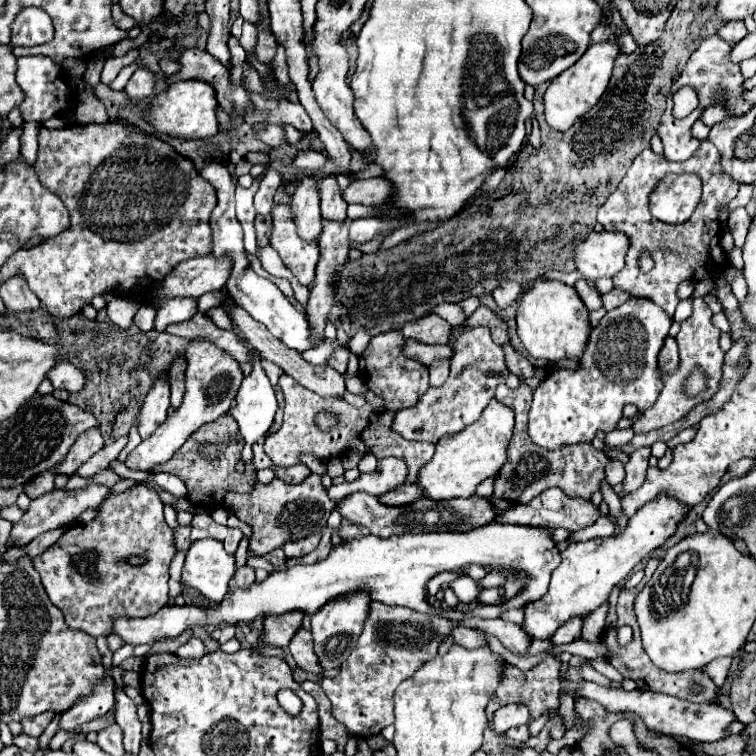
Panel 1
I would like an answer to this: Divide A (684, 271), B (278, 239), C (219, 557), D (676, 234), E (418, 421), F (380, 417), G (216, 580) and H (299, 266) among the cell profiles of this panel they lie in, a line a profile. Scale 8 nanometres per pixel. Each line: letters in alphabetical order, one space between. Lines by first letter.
A D
B H
C G
E
F

